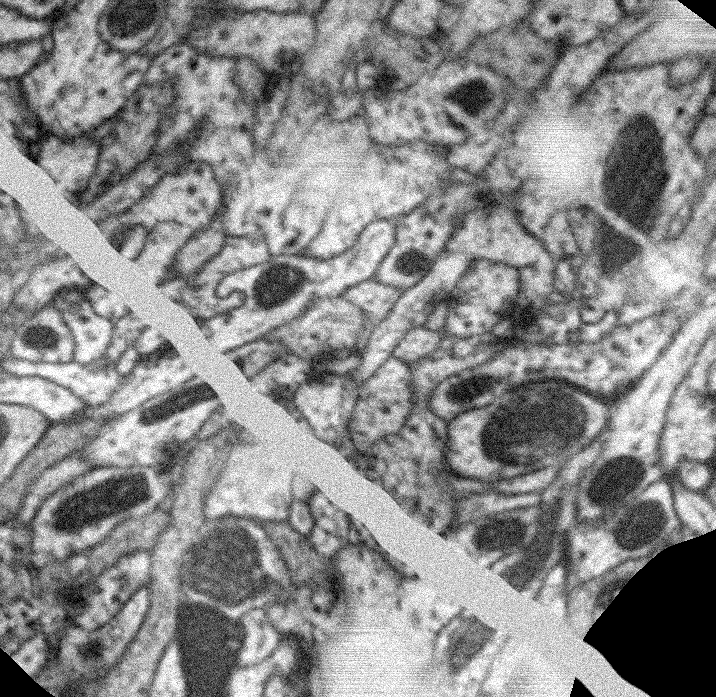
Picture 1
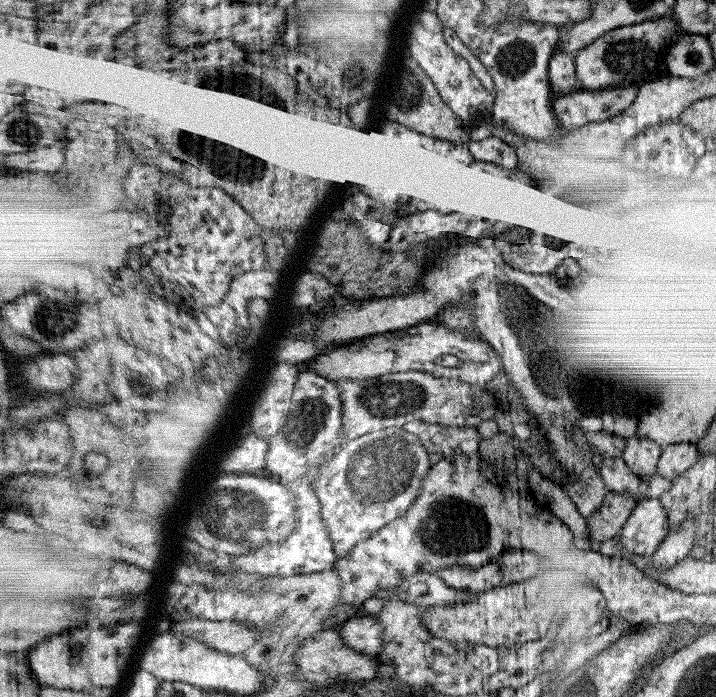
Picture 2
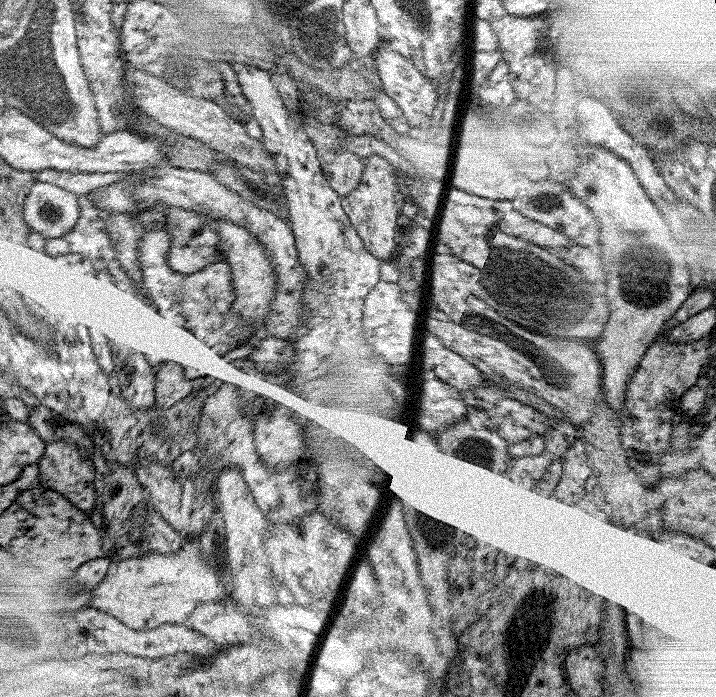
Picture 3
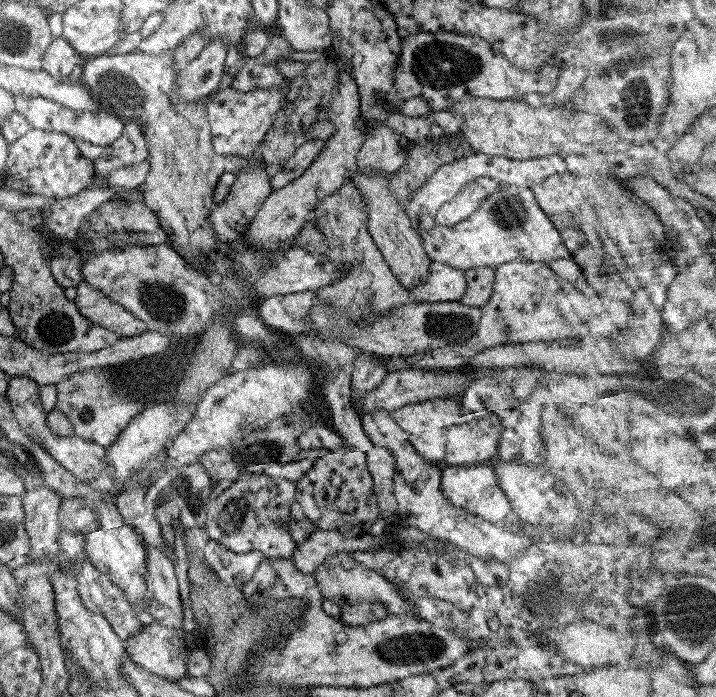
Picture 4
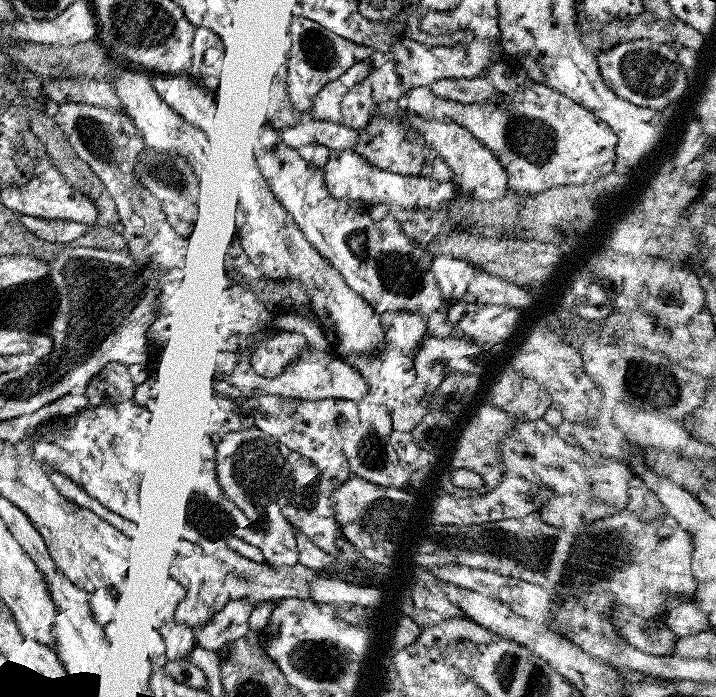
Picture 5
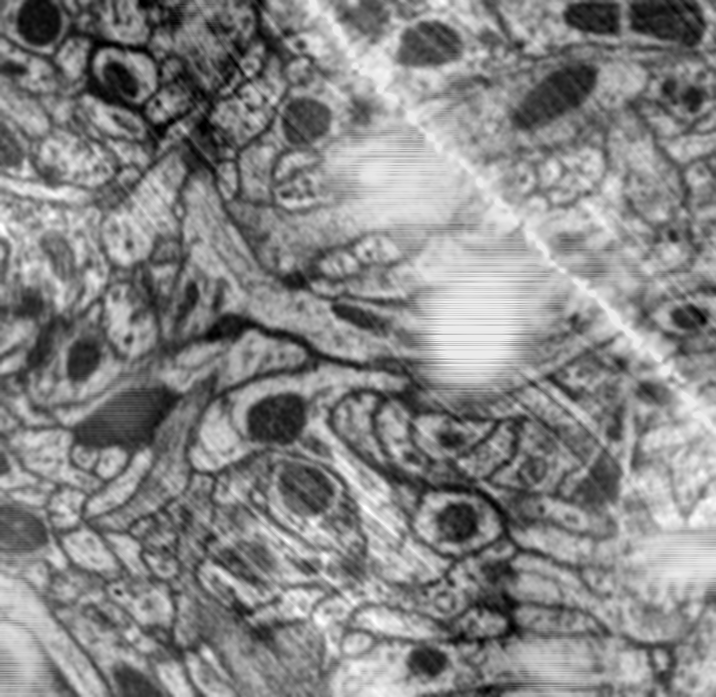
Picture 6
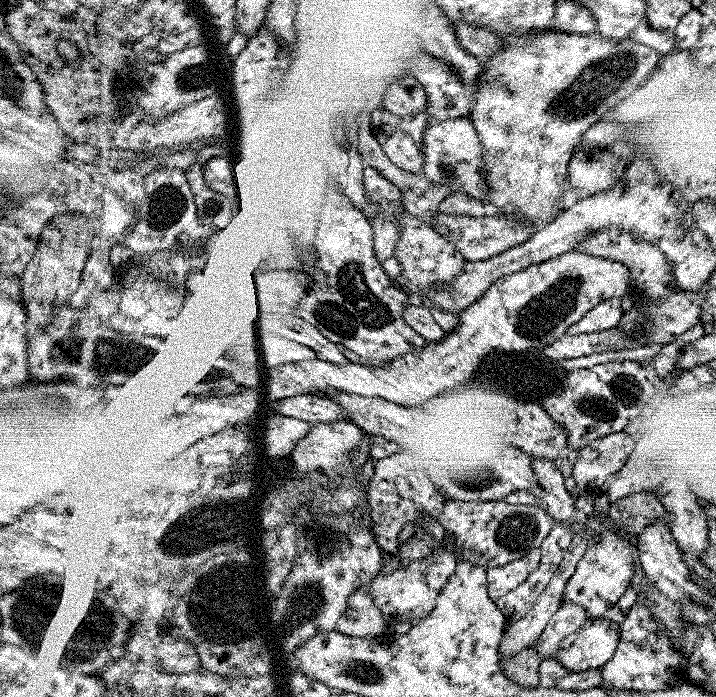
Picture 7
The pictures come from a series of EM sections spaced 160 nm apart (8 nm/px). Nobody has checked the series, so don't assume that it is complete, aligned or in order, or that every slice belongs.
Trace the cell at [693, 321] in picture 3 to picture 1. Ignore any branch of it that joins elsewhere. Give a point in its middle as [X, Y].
[697, 476]

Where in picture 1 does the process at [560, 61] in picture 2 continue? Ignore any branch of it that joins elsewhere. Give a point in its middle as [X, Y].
[59, 405]

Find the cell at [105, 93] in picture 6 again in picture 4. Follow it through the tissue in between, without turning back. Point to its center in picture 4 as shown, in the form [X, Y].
[183, 171]

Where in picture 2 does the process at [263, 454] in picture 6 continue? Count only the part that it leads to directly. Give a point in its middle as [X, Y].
[446, 440]

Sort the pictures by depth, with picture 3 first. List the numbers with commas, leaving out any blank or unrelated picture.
3, 1, 5, 2, 6, 4, 7

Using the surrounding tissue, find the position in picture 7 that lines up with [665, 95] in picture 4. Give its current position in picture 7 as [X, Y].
[28, 92]

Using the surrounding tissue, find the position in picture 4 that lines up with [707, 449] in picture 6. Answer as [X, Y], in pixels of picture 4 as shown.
[699, 456]

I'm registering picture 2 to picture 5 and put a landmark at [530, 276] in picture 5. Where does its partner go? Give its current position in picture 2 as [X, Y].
[250, 249]

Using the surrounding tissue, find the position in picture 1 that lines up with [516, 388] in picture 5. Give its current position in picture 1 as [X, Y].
[455, 206]

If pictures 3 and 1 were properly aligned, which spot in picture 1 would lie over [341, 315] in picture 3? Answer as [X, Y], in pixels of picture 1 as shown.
[332, 314]

